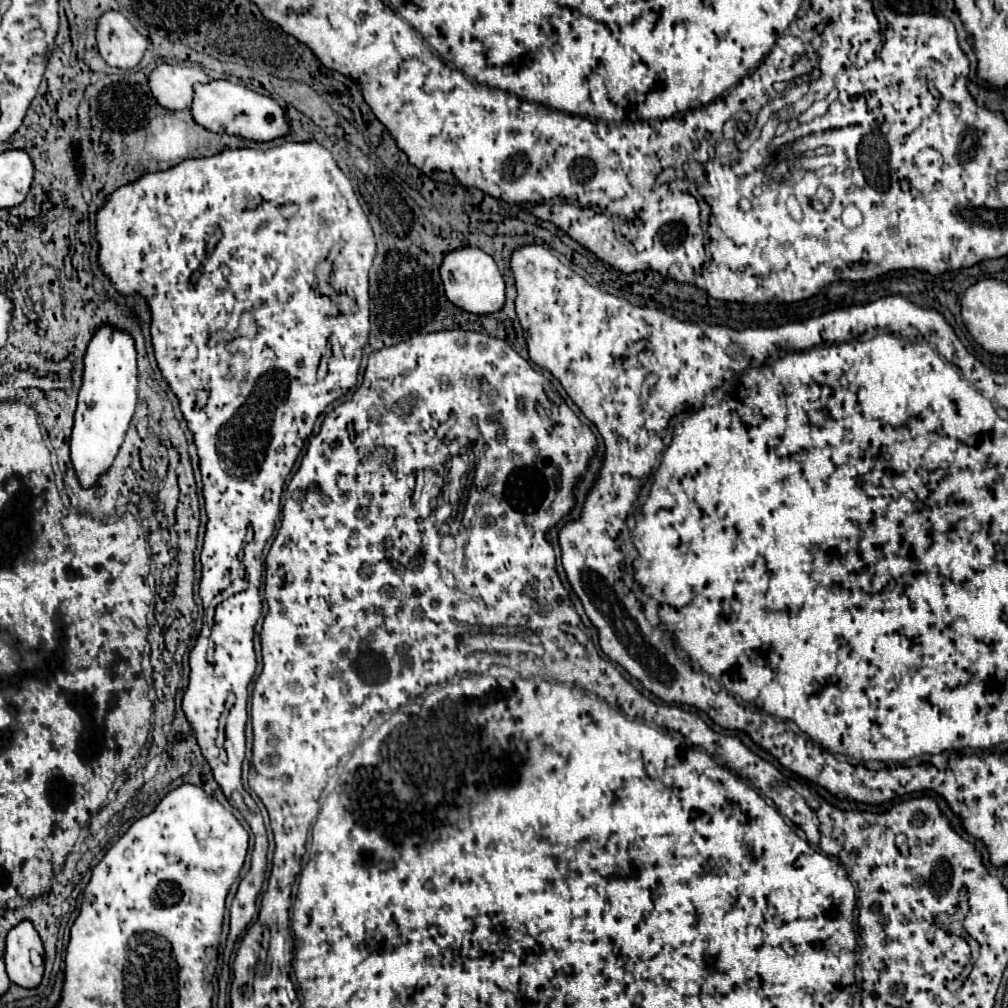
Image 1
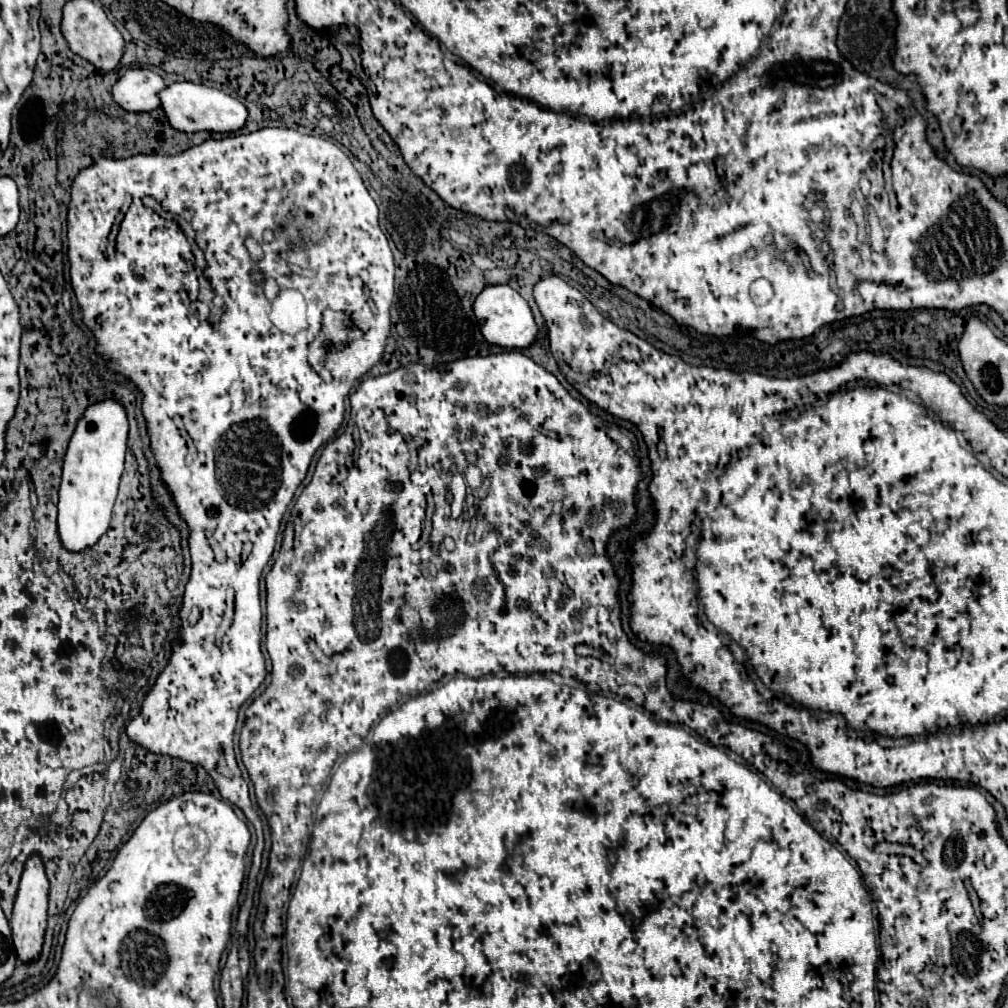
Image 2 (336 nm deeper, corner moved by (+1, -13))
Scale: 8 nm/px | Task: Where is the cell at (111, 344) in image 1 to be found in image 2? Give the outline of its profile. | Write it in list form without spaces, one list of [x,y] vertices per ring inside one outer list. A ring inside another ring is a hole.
[[[107,398],[87,406],[83,416],[79,418],[65,454],[63,480],[59,488],[57,526],[59,538],[67,550],[85,550],[107,532],[111,508],[119,488],[119,478],[123,472],[127,432],[127,410],[115,398]]]

